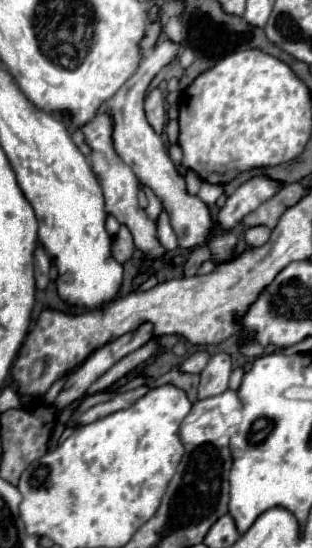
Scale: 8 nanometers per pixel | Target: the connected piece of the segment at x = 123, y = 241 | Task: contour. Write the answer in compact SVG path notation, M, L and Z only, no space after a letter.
M123 225L119 229L119 233L115 235L113 239L113 257L119 261L119 263L125 263L135 251L135 245L133 245L133 237L129 233L129 229Z

